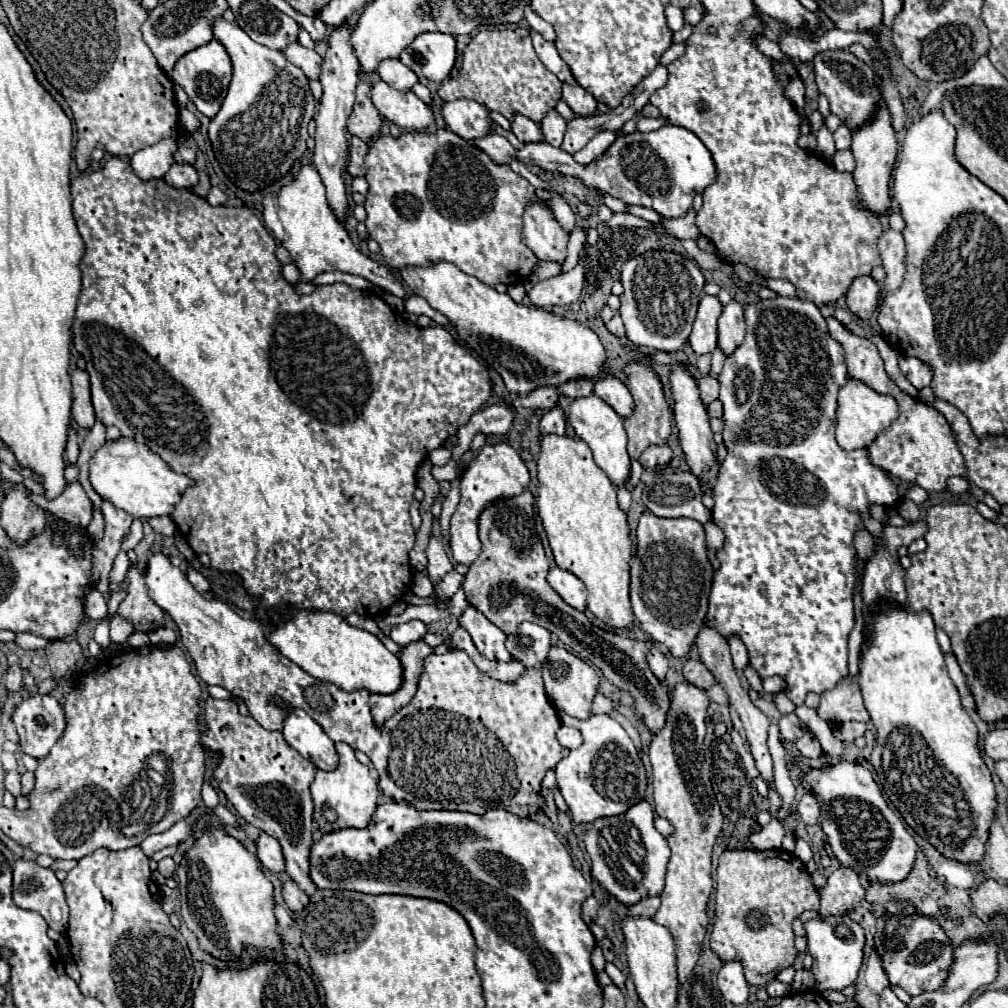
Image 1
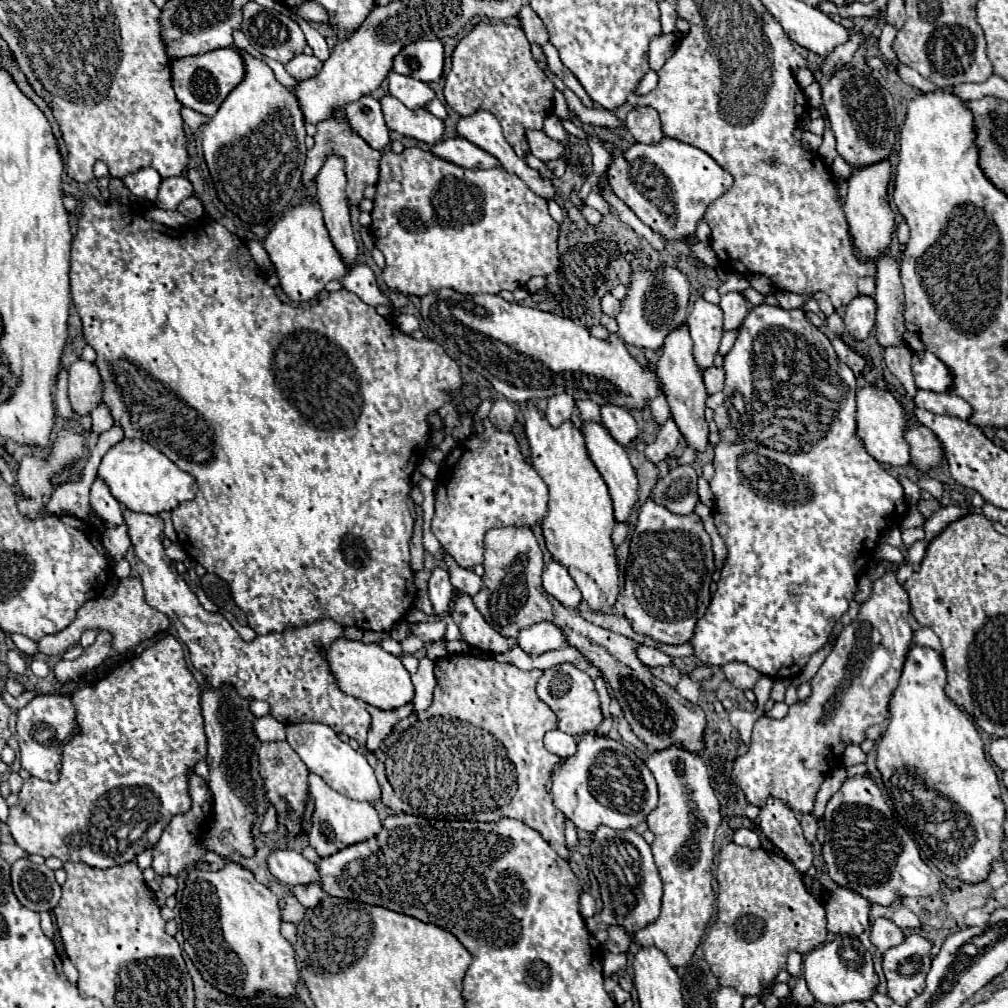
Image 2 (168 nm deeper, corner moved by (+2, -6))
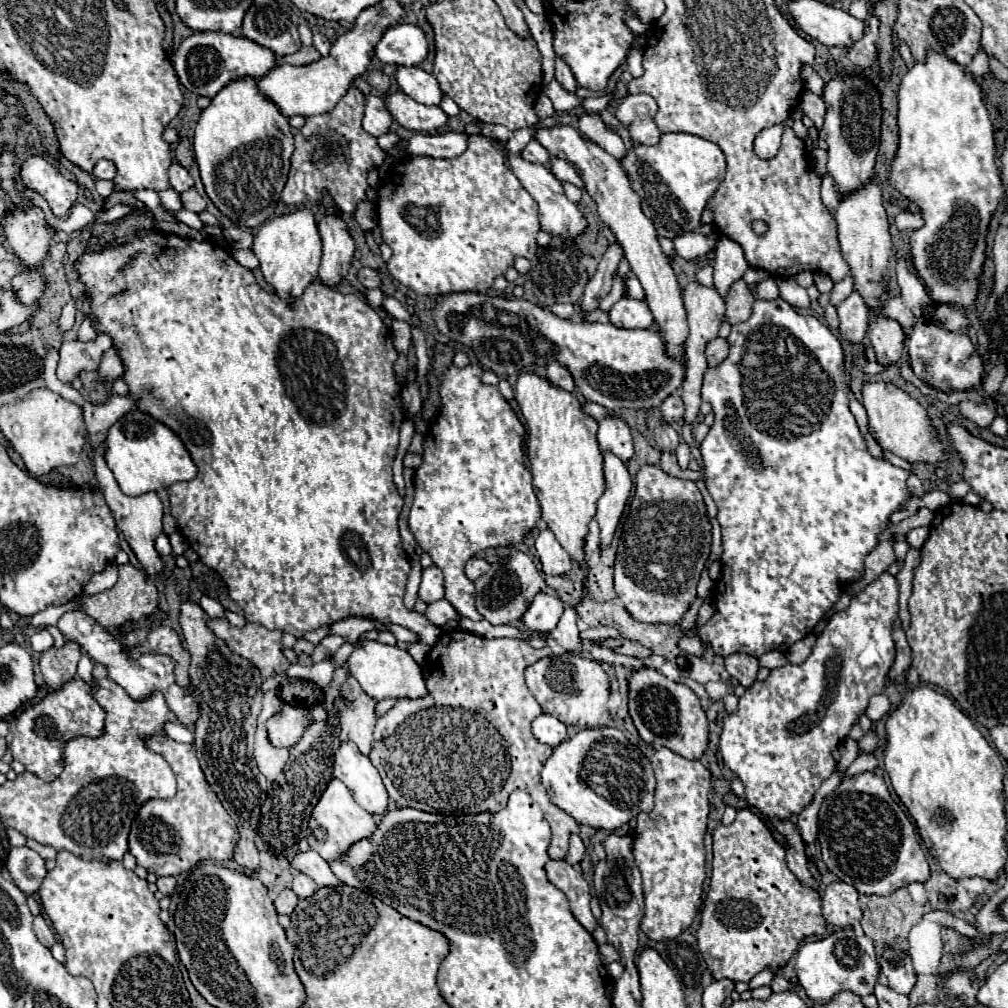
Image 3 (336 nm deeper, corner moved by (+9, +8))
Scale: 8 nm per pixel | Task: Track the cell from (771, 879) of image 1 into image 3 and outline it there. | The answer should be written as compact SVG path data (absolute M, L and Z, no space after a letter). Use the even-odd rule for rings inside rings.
M739 810L731 826L719 826L713 832L713 870L701 914L701 926L697 930L697 942L715 980L729 978L733 982L749 982L767 966L785 964L805 938L821 936L825 926L827 922L821 914L821 896L803 886L787 868L785 848L775 842L759 816L751 810Z

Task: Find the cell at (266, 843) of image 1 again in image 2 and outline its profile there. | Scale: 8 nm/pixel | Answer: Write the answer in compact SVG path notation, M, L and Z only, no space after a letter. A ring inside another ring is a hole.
M276 850L268 856L270 872L284 884L320 884L318 866L294 850Z

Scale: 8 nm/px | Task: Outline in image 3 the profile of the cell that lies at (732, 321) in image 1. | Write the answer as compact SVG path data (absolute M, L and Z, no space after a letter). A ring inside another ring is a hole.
M719 236L717 248L715 248L715 260L713 260L713 270L715 270L715 290L725 298L731 290L731 286L741 280L749 264L745 262L743 250L737 242Z

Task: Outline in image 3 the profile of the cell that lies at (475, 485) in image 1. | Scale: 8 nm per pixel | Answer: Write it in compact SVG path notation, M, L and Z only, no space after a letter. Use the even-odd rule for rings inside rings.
M451 366L443 378L441 378L441 404L443 404L443 410L439 414L439 418L431 424L431 428L427 430L427 436L425 436L425 452L423 452L423 464L415 470L415 502L411 506L411 512L409 512L409 528L417 540L417 544L433 558L433 562L441 568L443 576L445 576L445 600L461 614L461 618L469 618L469 620L483 620L481 614L477 614L477 608L475 608L475 586L473 582L465 576L463 572L463 566L465 562L475 556L477 552L485 550L485 548L507 548L507 546L513 546L513 544L519 544L523 542L525 534L537 526L539 518L541 518L541 508L539 508L539 502L537 502L537 496L533 492L533 474L531 470L525 466L525 456L523 456L523 434L525 434L525 428L523 424L519 422L519 418L515 416L515 412L511 410L511 406L507 404L507 400L499 394L497 386L485 386L481 382L481 368L479 366L465 366L463 370Z

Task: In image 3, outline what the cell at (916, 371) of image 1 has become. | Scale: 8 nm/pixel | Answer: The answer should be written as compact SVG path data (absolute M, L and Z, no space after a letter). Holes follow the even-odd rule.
M923 322L913 326L913 332L907 338L907 352L909 352L909 364L913 372L923 382L927 382L937 390L943 390L943 392L967 390L981 384L983 360L977 356L975 346L965 334L955 334L935 326L933 322Z

